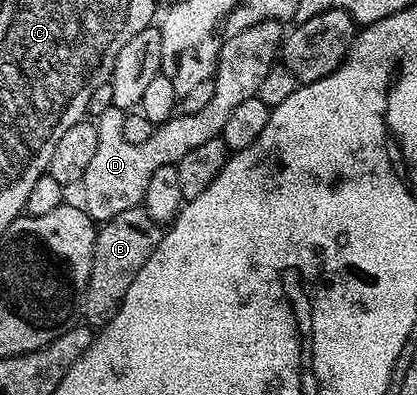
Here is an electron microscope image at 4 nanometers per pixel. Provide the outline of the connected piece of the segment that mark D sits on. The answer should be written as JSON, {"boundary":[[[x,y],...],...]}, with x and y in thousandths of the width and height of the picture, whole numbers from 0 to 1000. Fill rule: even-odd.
{"boundary":[[[626,53],[604,58],[604,68],[585,68],[576,89],[556,89],[537,109],[523,142],[523,165],[508,197],[513,238],[494,263],[489,281],[470,291],[441,291],[429,284],[403,304],[386,309],[372,324],[365,352],[345,362],[307,362],[297,352],[297,301],[302,286],[264,266],[230,301],[235,319],[235,359],[221,413],[211,413],[211,433],[201,433],[192,461],[197,509],[211,547],[230,565],[242,565],[288,544],[288,534],[307,534],[317,524],[341,519],[350,506],[355,453],[365,453],[365,433],[396,418],[424,418],[451,382],[499,362],[499,352],[532,344],[537,309],[547,291],[585,251],[616,246],[624,208],[643,190],[643,180],[669,152],[676,106],[681,101],[679,56]]]}

